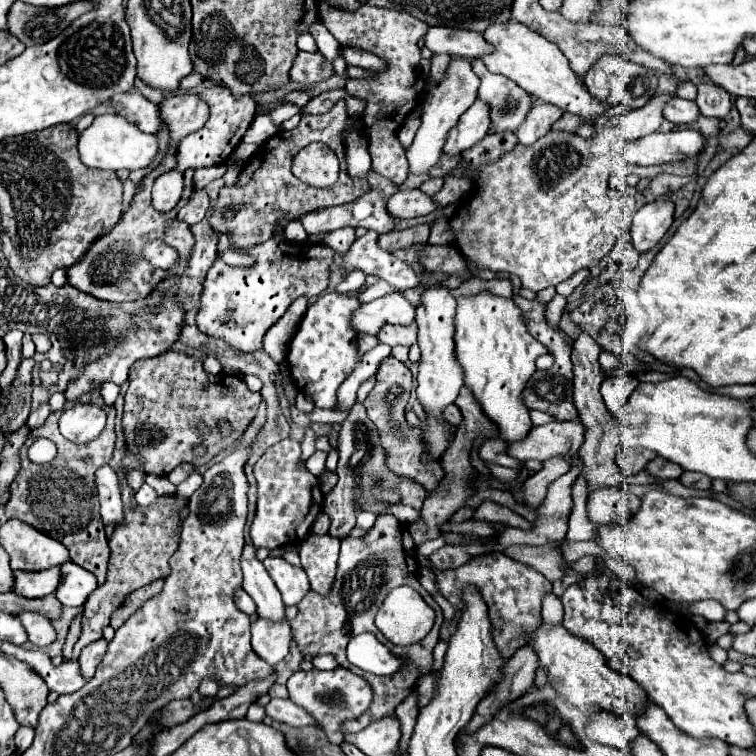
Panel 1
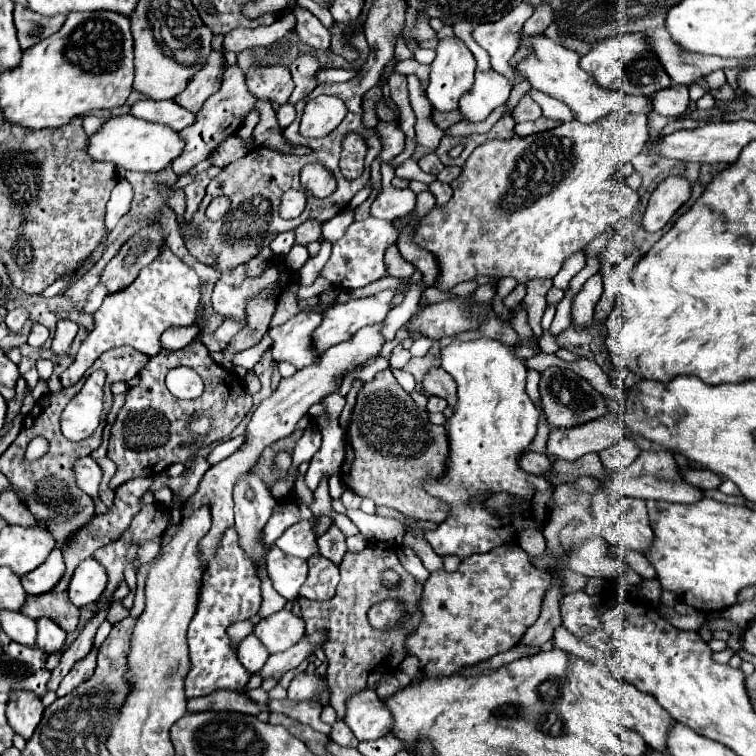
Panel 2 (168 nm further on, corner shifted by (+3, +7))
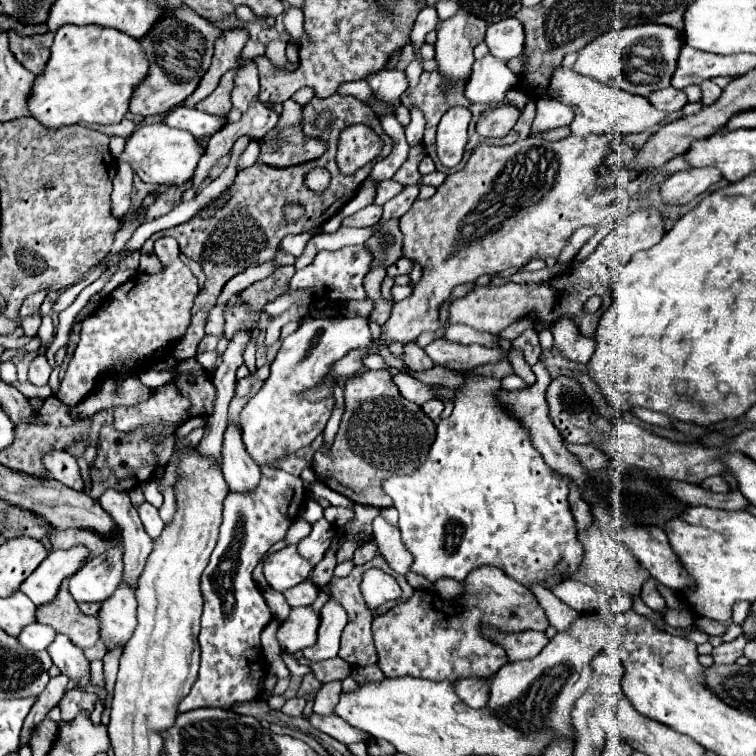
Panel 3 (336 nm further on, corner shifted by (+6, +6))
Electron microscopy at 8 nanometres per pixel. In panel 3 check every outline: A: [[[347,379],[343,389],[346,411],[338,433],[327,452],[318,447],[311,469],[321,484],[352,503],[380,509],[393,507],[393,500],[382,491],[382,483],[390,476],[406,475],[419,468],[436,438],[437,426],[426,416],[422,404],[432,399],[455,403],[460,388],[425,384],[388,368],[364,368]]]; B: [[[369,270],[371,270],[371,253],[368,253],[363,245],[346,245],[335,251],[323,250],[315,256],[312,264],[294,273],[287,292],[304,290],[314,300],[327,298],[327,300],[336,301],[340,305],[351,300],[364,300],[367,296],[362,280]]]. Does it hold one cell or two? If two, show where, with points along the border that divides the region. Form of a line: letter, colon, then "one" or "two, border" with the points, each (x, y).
A: two, border (393, 372), (392, 380), (396, 389), (406, 399), (420, 407)
B: one

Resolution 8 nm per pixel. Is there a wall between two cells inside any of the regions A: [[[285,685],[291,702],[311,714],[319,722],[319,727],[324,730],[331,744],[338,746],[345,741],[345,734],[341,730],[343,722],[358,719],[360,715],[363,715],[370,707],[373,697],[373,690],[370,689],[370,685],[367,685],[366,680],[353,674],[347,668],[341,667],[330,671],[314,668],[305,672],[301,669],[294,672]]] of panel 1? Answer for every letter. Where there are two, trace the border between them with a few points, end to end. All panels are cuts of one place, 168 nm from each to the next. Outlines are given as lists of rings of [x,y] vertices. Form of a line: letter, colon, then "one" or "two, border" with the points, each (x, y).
A: one

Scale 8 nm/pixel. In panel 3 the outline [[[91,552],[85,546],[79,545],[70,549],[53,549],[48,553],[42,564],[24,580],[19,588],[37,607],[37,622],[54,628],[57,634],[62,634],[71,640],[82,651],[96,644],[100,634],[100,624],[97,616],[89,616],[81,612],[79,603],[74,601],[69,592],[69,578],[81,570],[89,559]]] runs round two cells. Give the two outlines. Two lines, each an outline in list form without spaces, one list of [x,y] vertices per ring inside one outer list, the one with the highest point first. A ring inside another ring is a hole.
[[[79,545],[70,549],[53,549],[42,564],[24,580],[19,588],[36,607],[51,604],[58,596],[61,584],[81,570],[89,559],[91,552]]]
[[[69,581],[61,584],[58,596],[51,604],[37,607],[37,622],[54,628],[71,640],[82,651],[96,644],[100,634],[97,616],[89,616],[81,612],[79,603],[74,601],[69,592]]]

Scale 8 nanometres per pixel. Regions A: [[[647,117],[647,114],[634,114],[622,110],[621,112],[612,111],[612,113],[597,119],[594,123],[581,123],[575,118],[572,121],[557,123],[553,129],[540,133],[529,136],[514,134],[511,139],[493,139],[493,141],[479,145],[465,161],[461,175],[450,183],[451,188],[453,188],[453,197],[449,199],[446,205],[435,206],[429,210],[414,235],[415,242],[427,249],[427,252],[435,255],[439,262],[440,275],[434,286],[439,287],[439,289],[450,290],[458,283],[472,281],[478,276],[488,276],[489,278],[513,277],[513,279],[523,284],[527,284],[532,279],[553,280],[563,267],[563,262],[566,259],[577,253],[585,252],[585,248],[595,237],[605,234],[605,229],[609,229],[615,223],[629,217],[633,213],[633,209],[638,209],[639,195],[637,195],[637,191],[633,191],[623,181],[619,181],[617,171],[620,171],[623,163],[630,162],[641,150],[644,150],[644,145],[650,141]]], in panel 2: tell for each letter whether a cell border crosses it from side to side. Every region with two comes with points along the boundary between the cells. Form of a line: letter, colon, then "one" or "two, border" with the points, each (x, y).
A: one

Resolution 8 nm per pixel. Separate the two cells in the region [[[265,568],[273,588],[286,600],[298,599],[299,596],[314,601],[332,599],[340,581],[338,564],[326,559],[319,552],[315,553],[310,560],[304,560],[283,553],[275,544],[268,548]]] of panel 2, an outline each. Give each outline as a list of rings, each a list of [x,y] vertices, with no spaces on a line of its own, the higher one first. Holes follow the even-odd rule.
[[[275,544],[268,548],[265,568],[273,588],[286,600],[298,599],[308,575],[308,560],[283,553]]]
[[[315,553],[308,560],[308,575],[299,591],[300,597],[314,601],[326,601],[335,596],[340,581],[338,564]]]

